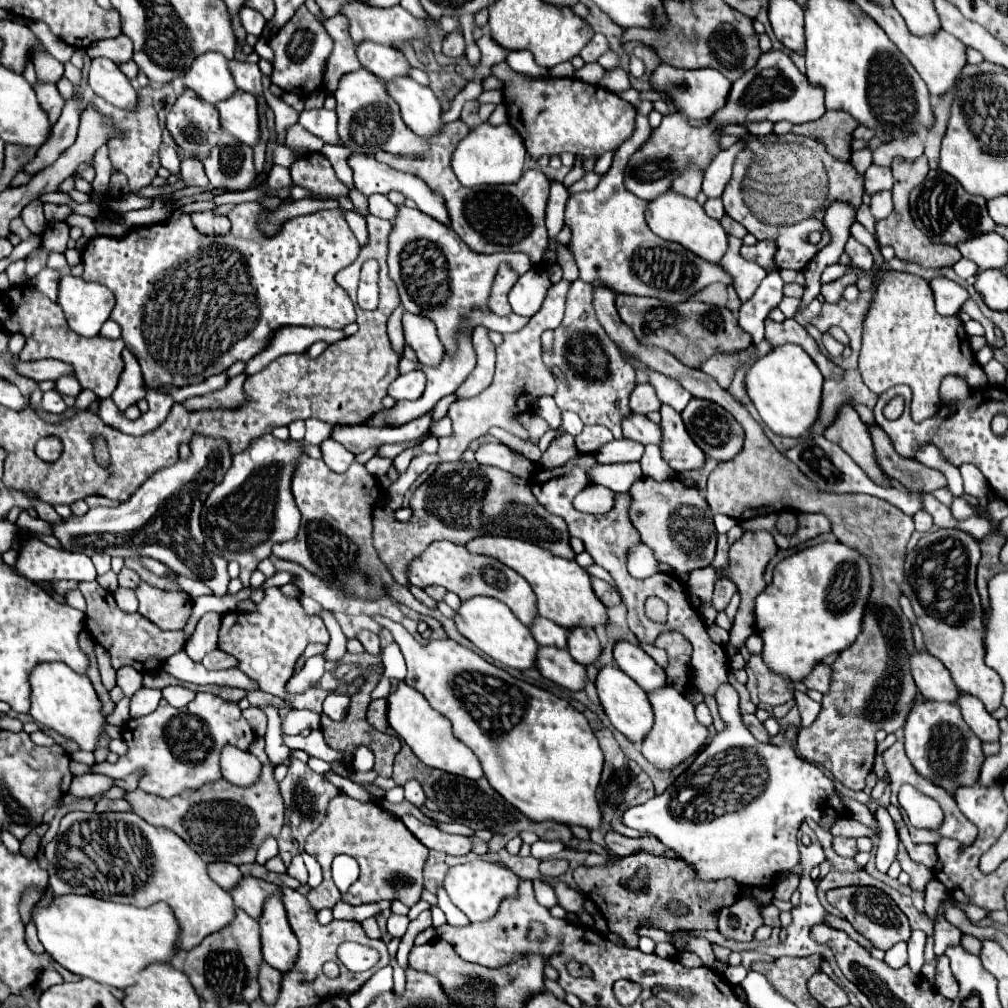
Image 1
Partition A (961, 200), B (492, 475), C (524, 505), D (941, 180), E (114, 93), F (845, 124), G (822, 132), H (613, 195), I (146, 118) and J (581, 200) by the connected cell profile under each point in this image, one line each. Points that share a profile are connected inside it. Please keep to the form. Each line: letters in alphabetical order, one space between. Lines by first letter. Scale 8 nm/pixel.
A D
B C
E
F G
H J
I

